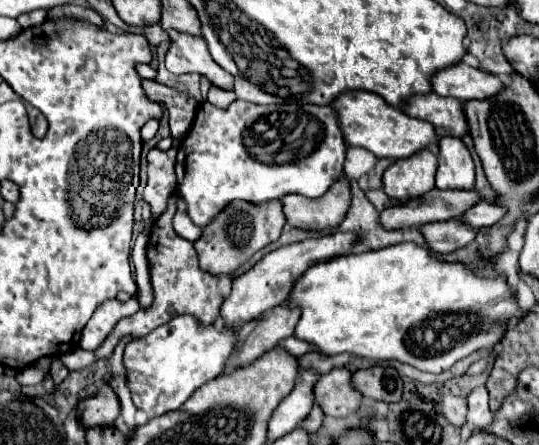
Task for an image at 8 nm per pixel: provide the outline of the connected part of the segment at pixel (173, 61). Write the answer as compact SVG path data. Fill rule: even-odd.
M169 32L169 36L171 36L171 48L165 56L165 66L171 74L179 76L187 72L197 72L205 76L213 86L233 90L233 76L229 76L229 72L225 72L211 58L203 38L181 32Z

